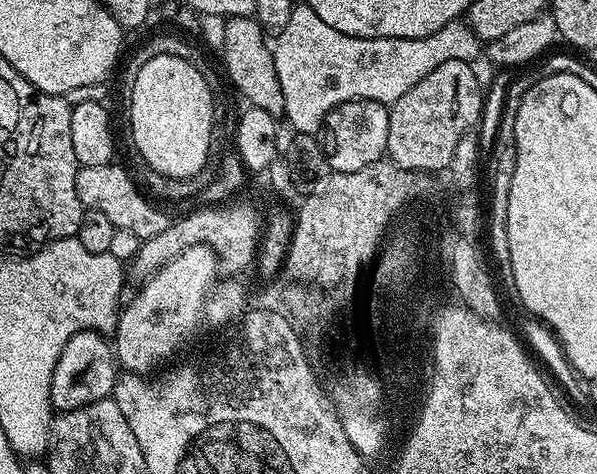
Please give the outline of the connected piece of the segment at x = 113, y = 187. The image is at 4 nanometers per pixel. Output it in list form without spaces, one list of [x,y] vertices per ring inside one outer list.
[[[110,163],[103,167],[78,168],[76,175],[76,194],[85,209],[103,211],[116,229],[129,230],[141,240],[161,235],[171,223],[161,210],[155,209],[151,202],[133,182],[124,166]]]

